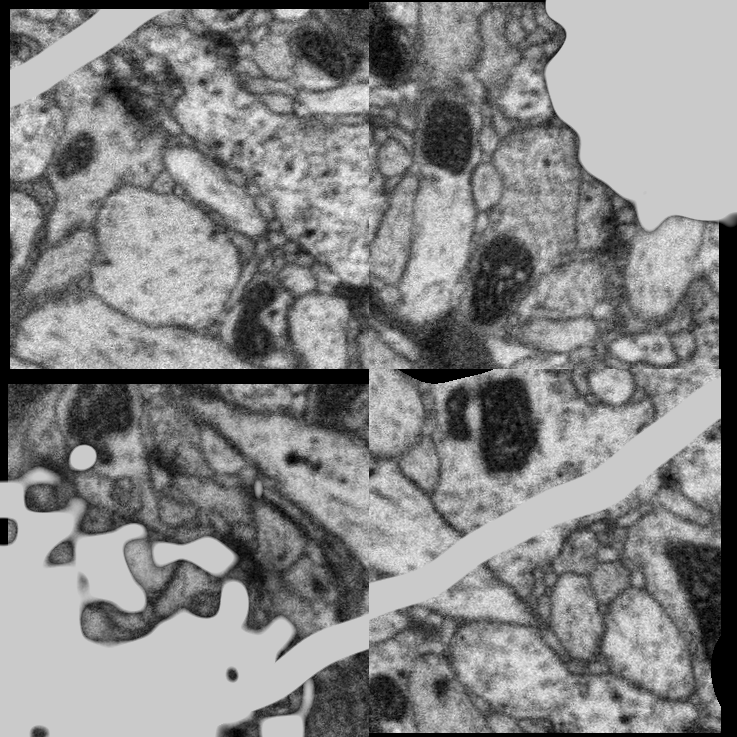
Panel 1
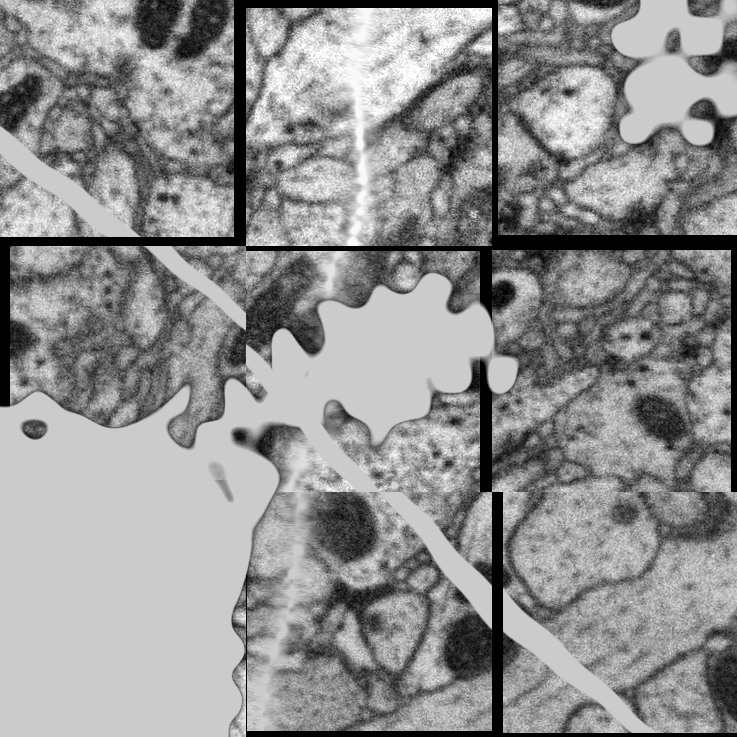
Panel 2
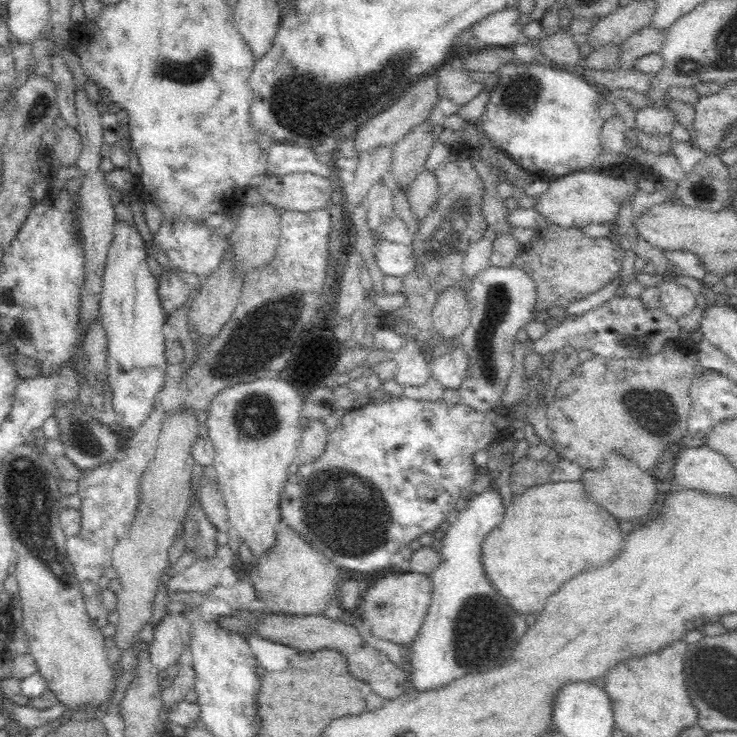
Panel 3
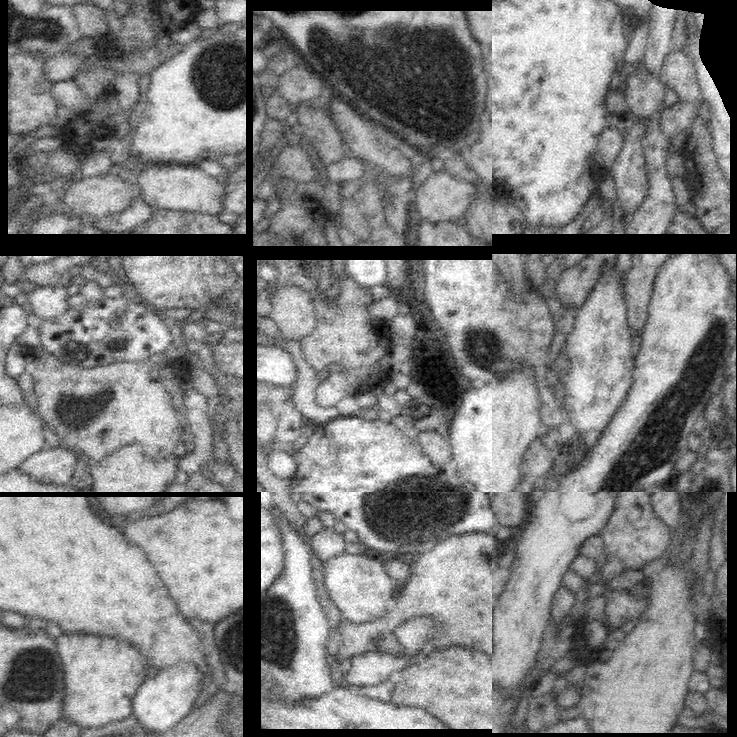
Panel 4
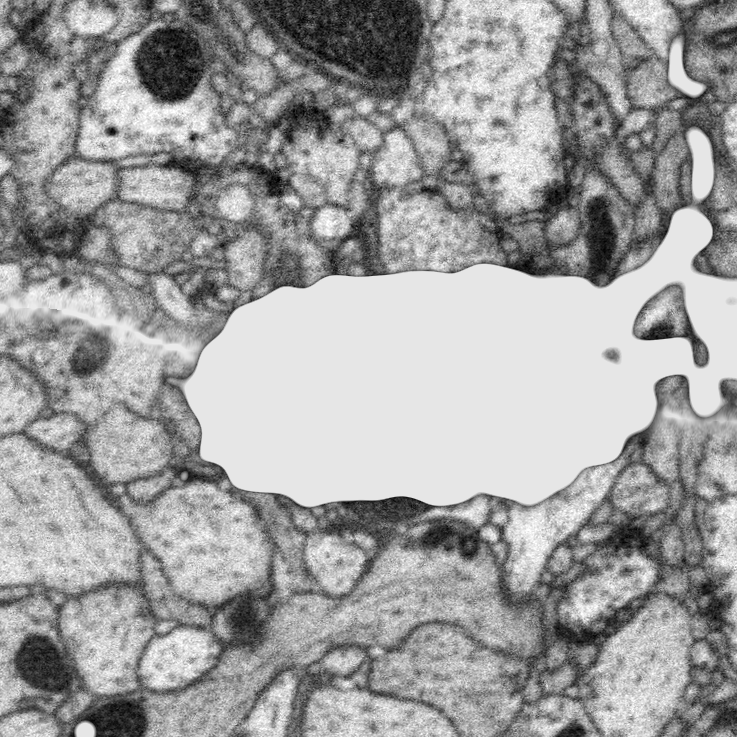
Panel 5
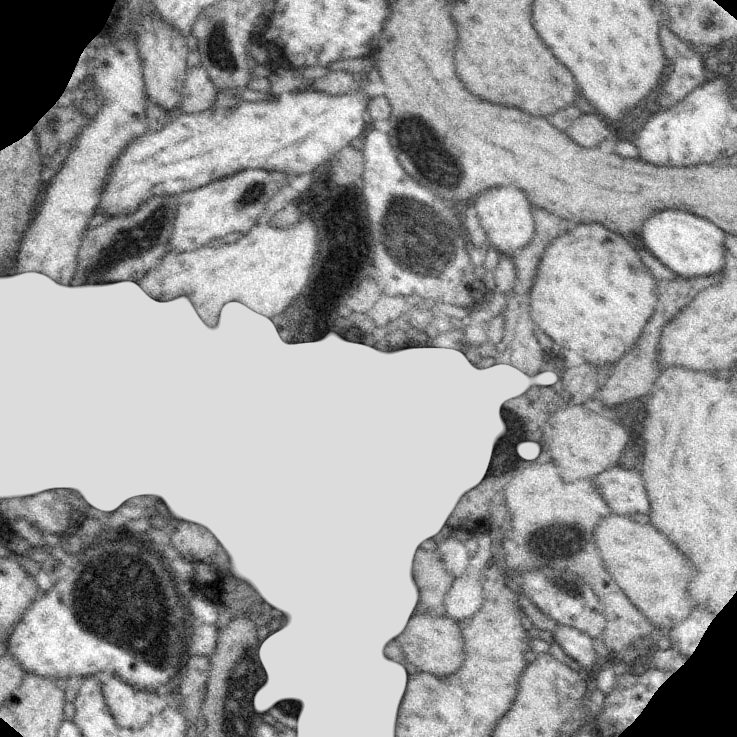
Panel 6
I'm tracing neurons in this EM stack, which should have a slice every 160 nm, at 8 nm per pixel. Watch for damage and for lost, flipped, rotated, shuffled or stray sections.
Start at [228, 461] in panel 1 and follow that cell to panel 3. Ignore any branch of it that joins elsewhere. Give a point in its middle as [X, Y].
[502, 29]

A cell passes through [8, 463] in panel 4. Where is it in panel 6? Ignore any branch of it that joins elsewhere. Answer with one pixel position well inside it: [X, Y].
[653, 573]

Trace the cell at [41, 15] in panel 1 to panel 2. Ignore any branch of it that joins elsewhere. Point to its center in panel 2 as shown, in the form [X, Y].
[675, 306]

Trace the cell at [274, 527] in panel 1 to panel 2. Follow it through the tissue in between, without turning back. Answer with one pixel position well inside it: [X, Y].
[394, 147]

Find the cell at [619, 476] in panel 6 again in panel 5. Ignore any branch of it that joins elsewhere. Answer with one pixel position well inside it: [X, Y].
[62, 431]

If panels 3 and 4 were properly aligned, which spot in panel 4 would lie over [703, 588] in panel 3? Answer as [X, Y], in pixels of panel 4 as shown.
[30, 593]

